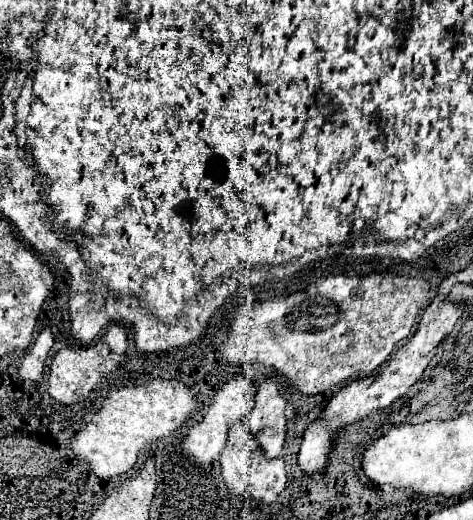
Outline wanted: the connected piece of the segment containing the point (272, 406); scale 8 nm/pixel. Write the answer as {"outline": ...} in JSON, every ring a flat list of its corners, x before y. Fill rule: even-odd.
{"outline":[[266,380,256,394,256,404,248,416,250,432,262,444,266,458,278,458,286,436,286,400,280,396,276,382]]}

